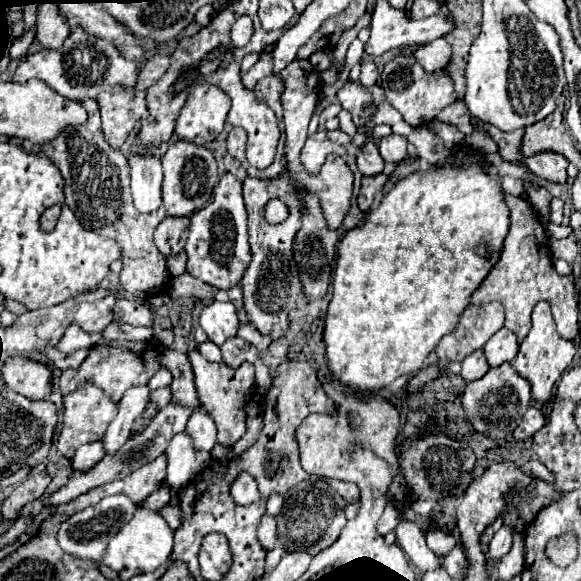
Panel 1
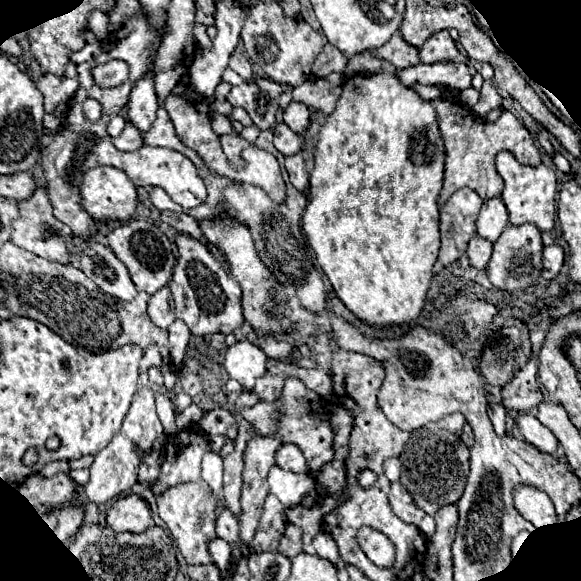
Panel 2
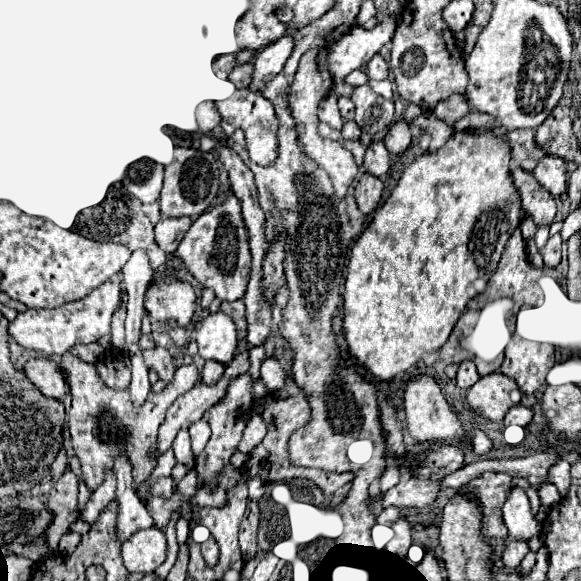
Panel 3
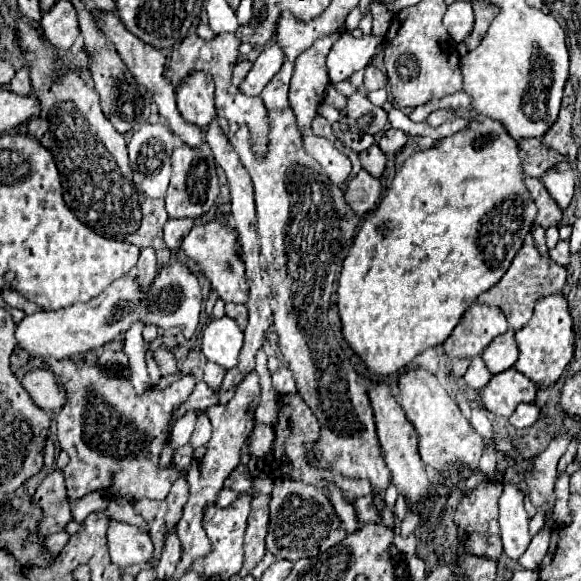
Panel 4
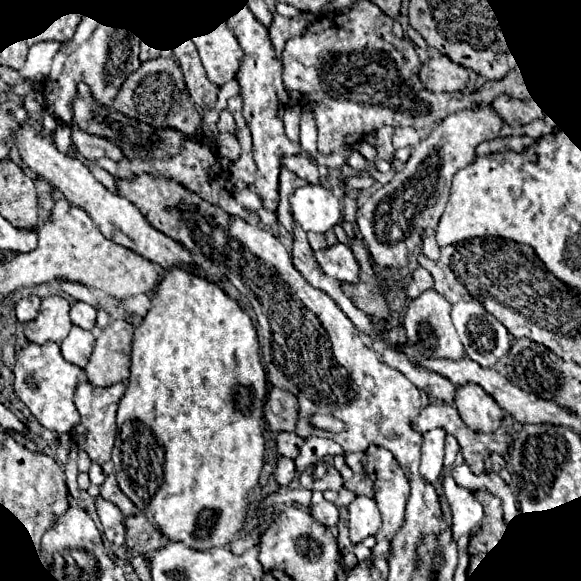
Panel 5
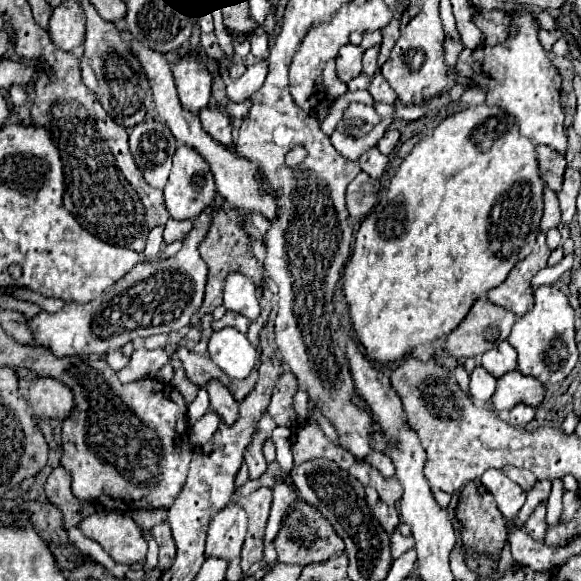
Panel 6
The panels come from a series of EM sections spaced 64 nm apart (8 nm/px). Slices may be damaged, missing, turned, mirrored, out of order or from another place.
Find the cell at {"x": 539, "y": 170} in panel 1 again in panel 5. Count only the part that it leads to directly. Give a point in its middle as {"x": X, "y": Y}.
{"x": 111, "y": 520}

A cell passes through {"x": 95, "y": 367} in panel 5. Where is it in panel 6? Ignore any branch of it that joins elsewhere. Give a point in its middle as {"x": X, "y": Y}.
{"x": 470, "y": 340}

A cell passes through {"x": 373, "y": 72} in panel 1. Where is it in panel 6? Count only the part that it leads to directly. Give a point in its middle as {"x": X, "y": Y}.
{"x": 382, "y": 91}

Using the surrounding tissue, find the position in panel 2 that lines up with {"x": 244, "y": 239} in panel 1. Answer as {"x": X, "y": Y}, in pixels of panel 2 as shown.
{"x": 222, "y": 273}

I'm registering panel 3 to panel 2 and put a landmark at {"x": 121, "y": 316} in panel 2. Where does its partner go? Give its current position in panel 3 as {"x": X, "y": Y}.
{"x": 124, "y": 219}

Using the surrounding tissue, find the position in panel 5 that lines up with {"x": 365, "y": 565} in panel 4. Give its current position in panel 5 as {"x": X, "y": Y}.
{"x": 83, "y": 96}

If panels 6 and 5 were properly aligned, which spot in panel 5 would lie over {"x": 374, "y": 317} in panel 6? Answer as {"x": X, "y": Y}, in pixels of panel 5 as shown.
{"x": 206, "y": 312}

